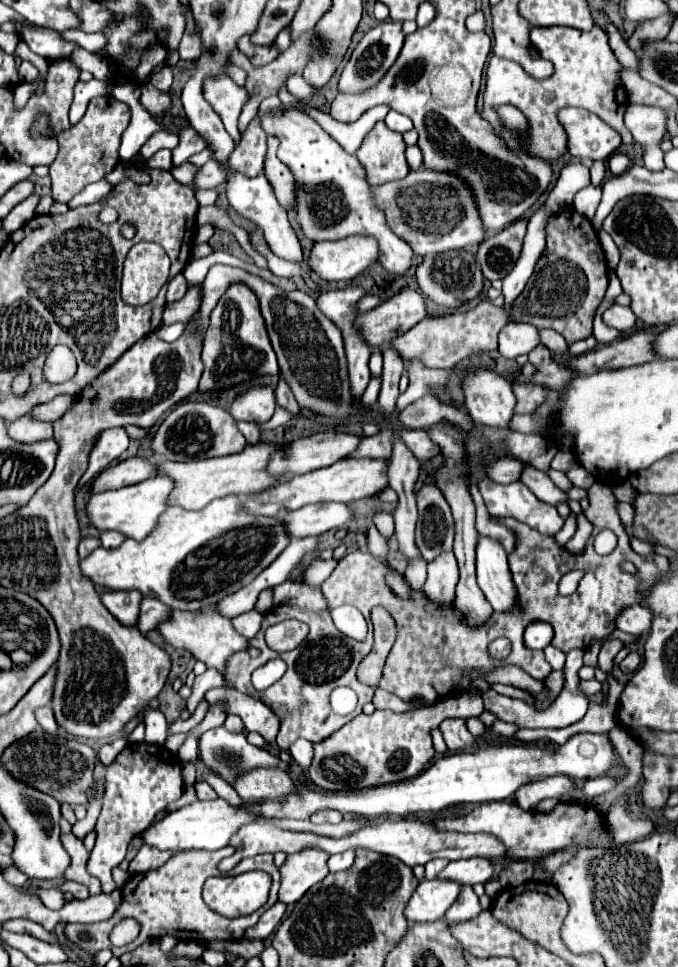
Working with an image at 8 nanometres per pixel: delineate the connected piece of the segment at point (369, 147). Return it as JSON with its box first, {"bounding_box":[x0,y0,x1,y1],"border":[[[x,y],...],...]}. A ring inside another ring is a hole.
{"bounding_box":[357,121,409,185],"border":[[[379,121],[363,139],[357,159],[367,169],[371,185],[383,185],[391,179],[403,179],[409,173],[405,159],[403,135],[391,131],[384,121]]]}

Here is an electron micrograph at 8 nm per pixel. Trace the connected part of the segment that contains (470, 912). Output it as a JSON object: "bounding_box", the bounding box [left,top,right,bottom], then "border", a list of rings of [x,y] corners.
{"bounding_box":[445,885,481,925],"border":[[[465,885],[463,893],[457,897],[457,901],[451,905],[451,909],[445,913],[445,919],[449,925],[457,925],[457,923],[475,919],[479,913],[481,913],[479,897],[473,893],[473,889],[469,885]]]}

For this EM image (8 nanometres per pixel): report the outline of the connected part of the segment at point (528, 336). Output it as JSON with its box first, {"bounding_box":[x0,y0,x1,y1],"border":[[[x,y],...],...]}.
{"bounding_box":[499,323,543,359],"border":[[[511,323],[503,327],[503,333],[499,333],[499,353],[507,359],[529,355],[539,345],[543,345],[539,331],[531,325]]]}

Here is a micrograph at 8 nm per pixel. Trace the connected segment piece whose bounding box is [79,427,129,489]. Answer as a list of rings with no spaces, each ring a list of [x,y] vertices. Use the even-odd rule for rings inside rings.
[[[123,427],[117,429],[107,429],[107,433],[101,433],[95,449],[91,451],[89,457],[89,469],[79,481],[79,489],[89,485],[103,469],[107,469],[113,461],[117,461],[129,447],[129,435]]]

